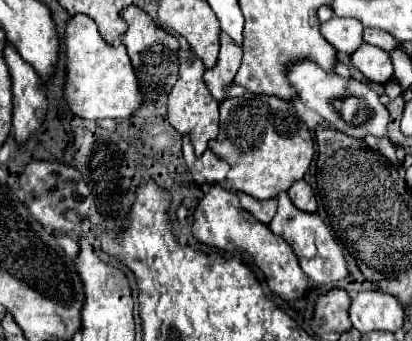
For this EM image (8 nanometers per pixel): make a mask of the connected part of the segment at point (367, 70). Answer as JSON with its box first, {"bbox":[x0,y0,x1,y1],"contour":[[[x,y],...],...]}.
{"bbox":[352,42,394,84],"contour":[[[366,42],[352,54],[352,66],[360,70],[368,80],[378,84],[386,84],[388,80],[392,80],[392,72],[394,72],[388,52],[370,46]]]}

